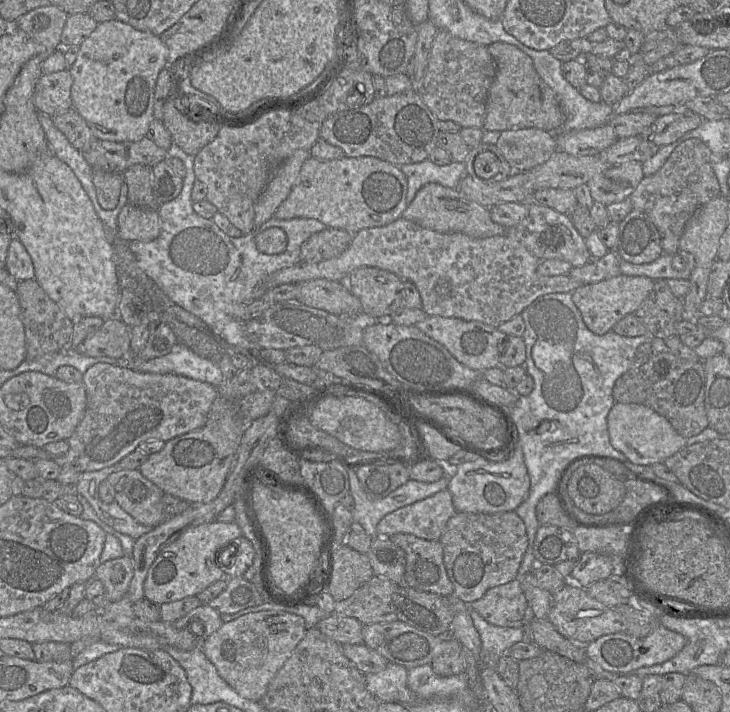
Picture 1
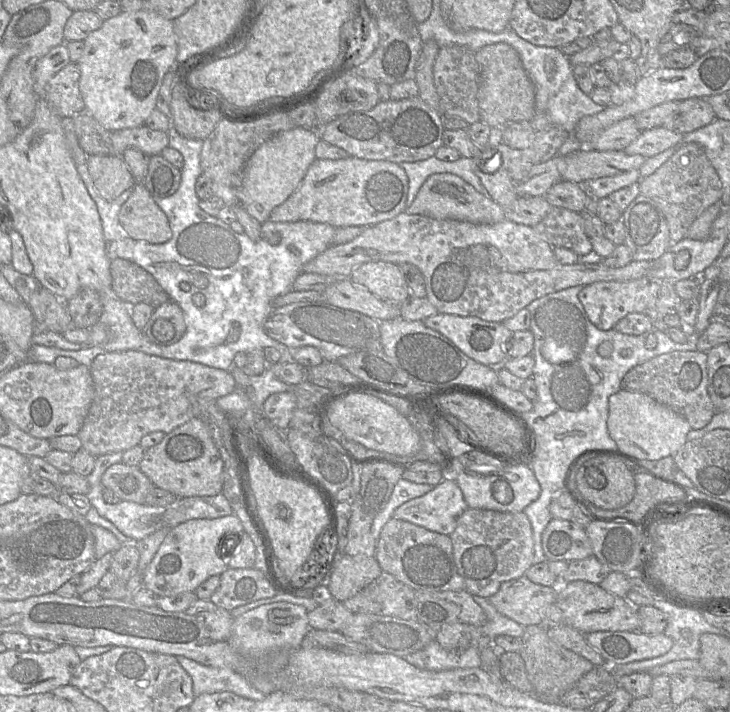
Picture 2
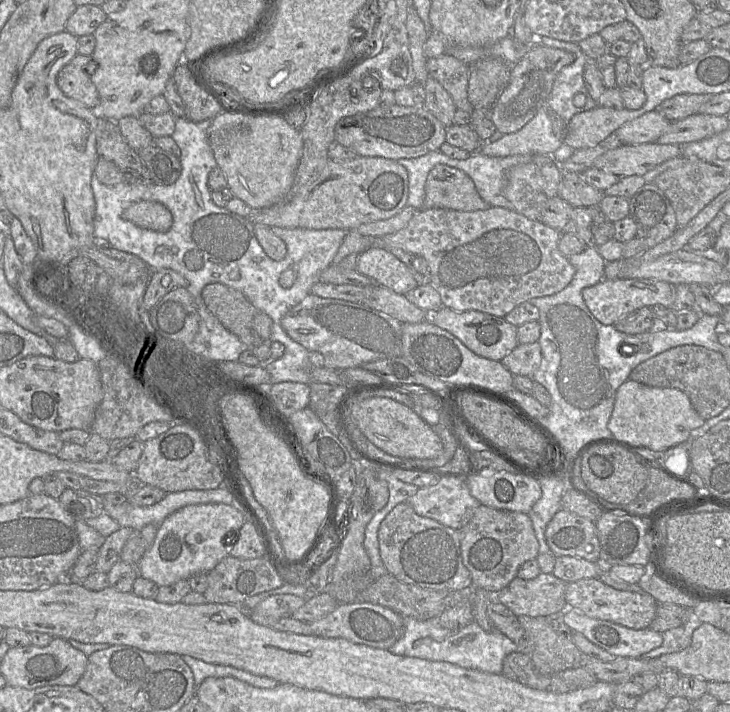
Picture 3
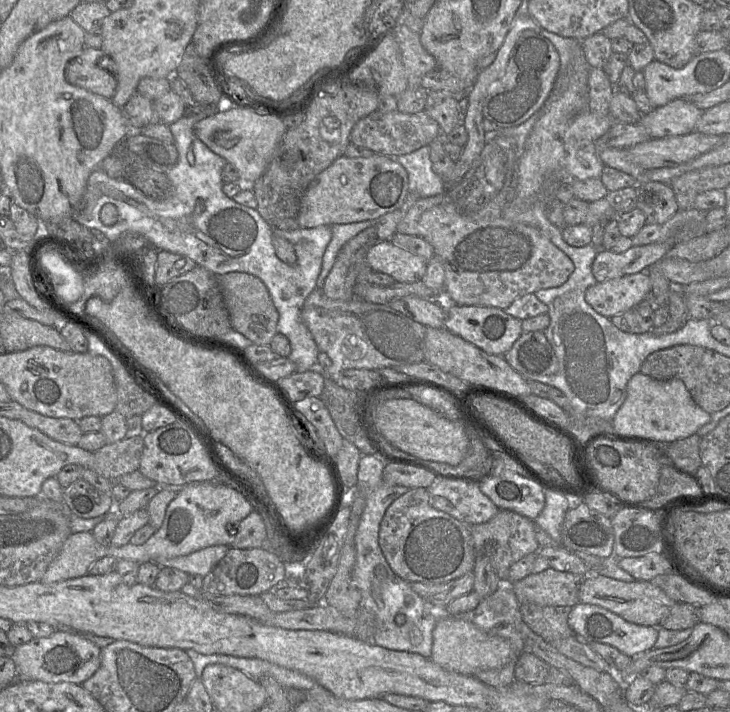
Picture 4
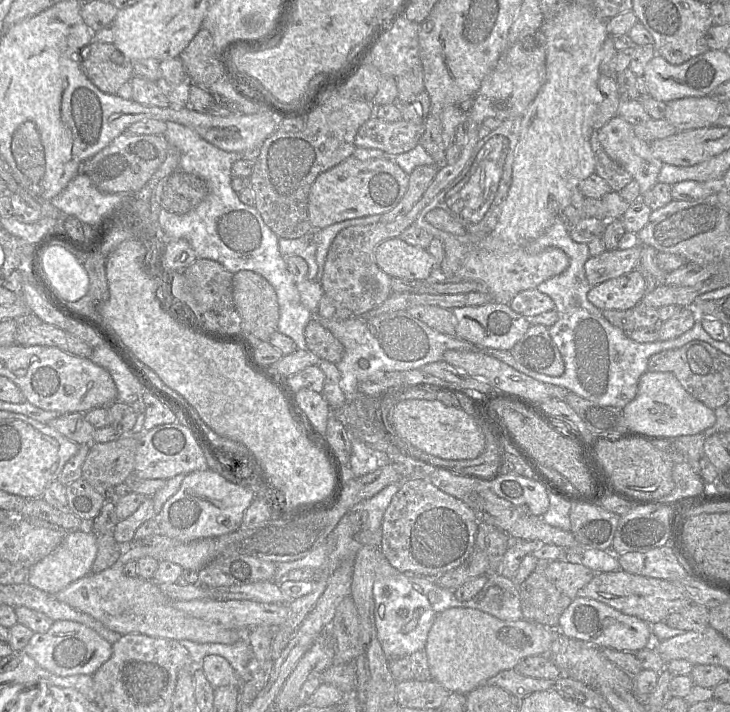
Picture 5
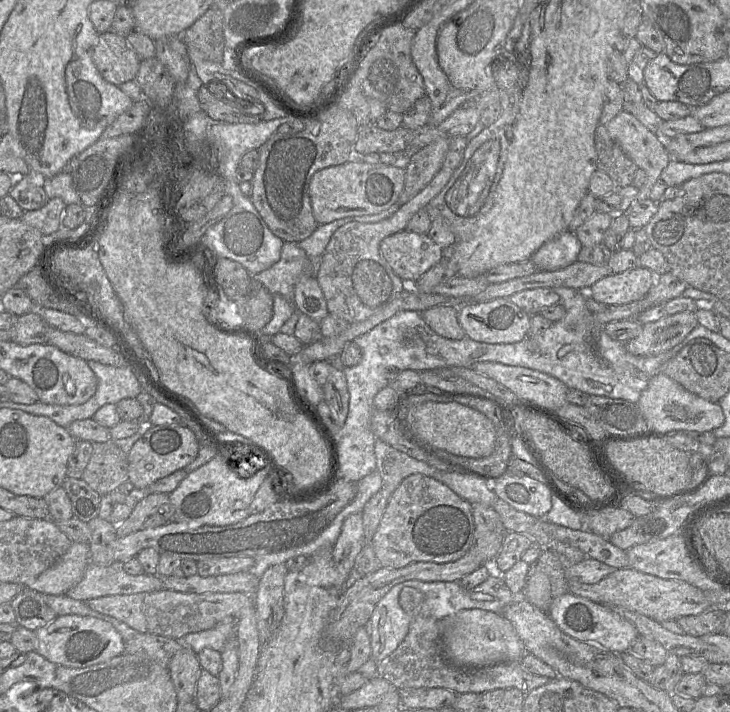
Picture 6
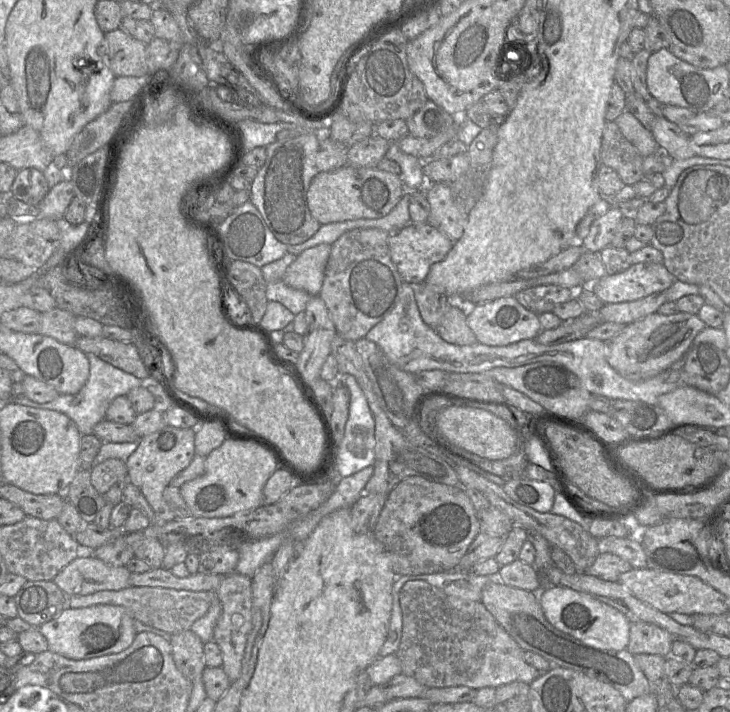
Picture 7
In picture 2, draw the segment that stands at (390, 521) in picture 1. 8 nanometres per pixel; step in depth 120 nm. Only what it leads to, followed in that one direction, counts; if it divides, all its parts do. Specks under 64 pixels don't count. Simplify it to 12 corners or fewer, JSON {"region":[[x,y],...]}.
{"region":[[445,480],[399,506],[392,518],[450,536],[468,508]]}

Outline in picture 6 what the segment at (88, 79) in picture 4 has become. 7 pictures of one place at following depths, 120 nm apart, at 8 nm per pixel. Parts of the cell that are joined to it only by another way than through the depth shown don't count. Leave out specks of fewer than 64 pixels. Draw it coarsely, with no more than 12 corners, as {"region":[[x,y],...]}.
{"region":[[98,35],[92,59],[116,86],[135,80],[140,58],[126,37]]}

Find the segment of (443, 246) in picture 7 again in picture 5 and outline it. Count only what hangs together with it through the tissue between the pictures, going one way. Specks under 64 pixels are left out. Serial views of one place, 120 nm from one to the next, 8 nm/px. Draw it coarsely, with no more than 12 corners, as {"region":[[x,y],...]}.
{"region":[[400,237],[374,256],[390,277],[424,280],[435,273],[428,250]]}

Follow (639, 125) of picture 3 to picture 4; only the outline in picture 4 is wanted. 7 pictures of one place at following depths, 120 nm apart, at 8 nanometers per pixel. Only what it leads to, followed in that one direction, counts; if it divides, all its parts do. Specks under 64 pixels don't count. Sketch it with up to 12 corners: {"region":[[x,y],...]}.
{"region":[[677,98],[643,115],[651,139],[694,131],[703,110]]}

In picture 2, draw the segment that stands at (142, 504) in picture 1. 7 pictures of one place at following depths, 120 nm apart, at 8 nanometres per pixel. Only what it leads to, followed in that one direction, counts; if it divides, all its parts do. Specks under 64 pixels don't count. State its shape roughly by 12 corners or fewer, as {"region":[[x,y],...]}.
{"region":[[111,465],[101,482],[121,500],[145,504],[154,486],[139,466]]}

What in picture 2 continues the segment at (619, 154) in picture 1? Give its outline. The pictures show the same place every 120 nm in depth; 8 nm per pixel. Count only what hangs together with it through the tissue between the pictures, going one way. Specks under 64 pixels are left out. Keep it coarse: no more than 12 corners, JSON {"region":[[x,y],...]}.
{"region":[[663,126],[644,130],[623,150],[646,159],[677,144],[683,134]]}

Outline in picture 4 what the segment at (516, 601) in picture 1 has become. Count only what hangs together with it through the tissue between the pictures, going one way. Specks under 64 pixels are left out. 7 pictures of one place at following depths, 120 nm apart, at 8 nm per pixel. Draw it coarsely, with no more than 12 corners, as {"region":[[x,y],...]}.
{"region":[[551,567],[512,584],[519,603],[579,602],[584,577]]}

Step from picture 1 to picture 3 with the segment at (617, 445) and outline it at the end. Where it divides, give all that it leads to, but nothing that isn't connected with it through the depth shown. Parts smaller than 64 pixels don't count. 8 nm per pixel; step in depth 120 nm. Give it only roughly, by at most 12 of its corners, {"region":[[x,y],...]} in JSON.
{"region":[[627,379],[608,421],[646,452],[686,442],[705,420],[676,388]]}

